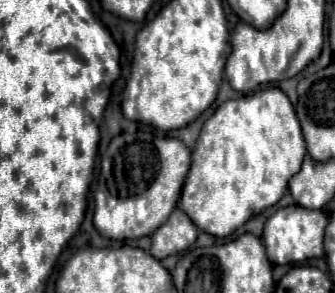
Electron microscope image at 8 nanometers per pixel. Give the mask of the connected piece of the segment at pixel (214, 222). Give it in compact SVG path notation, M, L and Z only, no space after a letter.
M278 87L262 89L240 99L222 103L216 113L204 123L196 147L192 151L192 165L182 187L180 209L198 225L198 229L214 235L228 237L242 227L252 215L276 205L288 189L288 179L298 173L306 155L306 143L298 117L286 93Z

